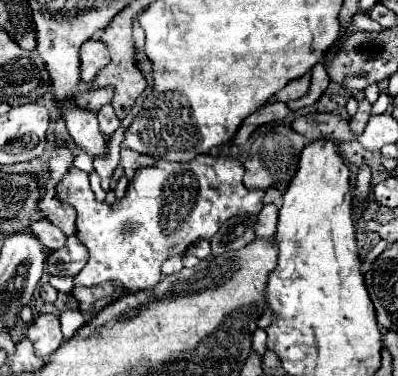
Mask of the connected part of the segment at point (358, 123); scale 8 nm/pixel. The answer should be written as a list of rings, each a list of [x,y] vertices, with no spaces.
[[[363,99],[363,101],[359,101],[357,113],[351,117],[351,129],[353,129],[355,135],[361,135],[361,133],[363,133],[369,117],[371,117],[371,103]]]

